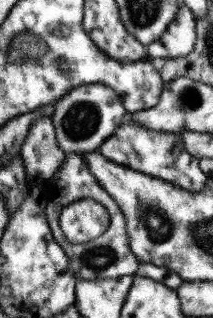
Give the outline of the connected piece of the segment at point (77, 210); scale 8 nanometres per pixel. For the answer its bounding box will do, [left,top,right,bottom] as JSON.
[59,199,110,244]

